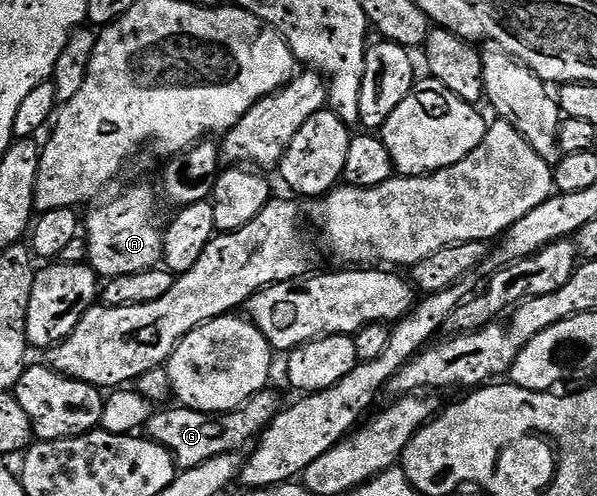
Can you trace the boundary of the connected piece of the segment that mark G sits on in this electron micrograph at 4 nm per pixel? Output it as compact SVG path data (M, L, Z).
M268 388L257 392L248 402L224 414L206 414L182 404L175 404L172 410L156 409L145 427L146 437L164 446L175 457L179 470L197 468L197 464L205 464L205 460L213 460L213 456L242 451L246 442L251 444L258 439L281 409L273 390Z

